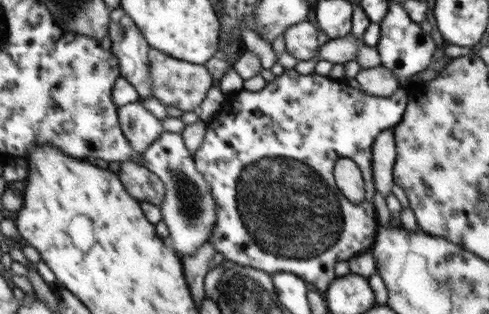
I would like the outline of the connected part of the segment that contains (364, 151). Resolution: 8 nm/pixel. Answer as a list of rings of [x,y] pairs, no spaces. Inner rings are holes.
[[[284,70],[283,74],[276,76],[274,80],[267,82],[266,86],[260,91],[239,90],[238,92],[228,93],[225,96],[225,103],[221,108],[210,118],[204,121],[206,124],[206,133],[202,145],[196,150],[193,155],[196,169],[204,176],[208,182],[212,198],[216,200],[216,227],[212,229],[212,235],[208,239],[216,249],[216,252],[221,253],[226,258],[226,263],[236,263],[240,266],[248,266],[262,270],[267,274],[280,273],[293,274],[301,277],[304,281],[312,283],[319,291],[326,291],[330,287],[330,282],[336,278],[335,266],[337,262],[349,261],[355,256],[368,253],[376,236],[377,213],[374,207],[375,185],[373,182],[373,147],[375,139],[382,130],[393,128],[404,115],[406,109],[407,90],[406,85],[402,85],[390,97],[378,97],[366,94],[361,89],[351,87],[346,81],[331,78],[328,76],[318,75],[312,72],[308,75],[301,75],[296,70]],[[340,158],[353,159],[361,169],[363,181],[365,183],[364,201],[360,204],[354,204],[337,189],[333,171],[336,162]]]

